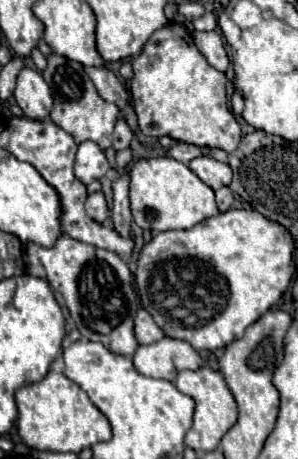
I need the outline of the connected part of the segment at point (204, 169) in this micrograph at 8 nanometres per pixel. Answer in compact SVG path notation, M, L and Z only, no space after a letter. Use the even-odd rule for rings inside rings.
M200 156L200 158L194 158L188 166L212 190L218 190L218 188L228 186L232 182L232 170L230 170L230 166L224 164L224 162L214 160L214 158Z

